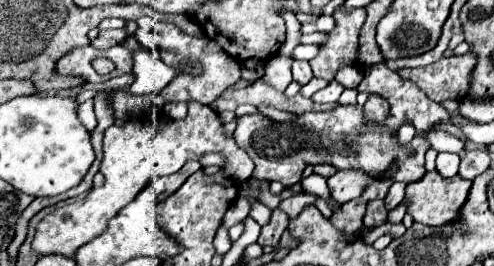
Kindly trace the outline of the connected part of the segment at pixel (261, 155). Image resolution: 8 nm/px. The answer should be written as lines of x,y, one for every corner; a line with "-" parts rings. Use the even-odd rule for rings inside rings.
398,73
394,77
396,81
402,81
402,111
398,107
398,111
392,111
390,117
386,117
382,123
370,123
364,117
360,105
336,105
332,111
304,113
282,123
272,121
260,113
254,113
254,115
238,117
238,127
234,135
236,143
252,157
258,179
280,181
286,187
300,181
306,165
318,165
318,163
328,163
338,171
358,169
374,177
376,181
372,181
358,199
344,203
330,219
330,223
342,233
358,233
362,227
362,217
366,213
368,201
374,201
378,197
384,199
390,185
396,181
414,183
420,177
424,177
426,173
424,155
430,149
430,143
426,141
426,133
432,131
438,123
452,123
452,115
440,103
430,101
416,85
412,85
412,81
402,79
-
404,119
412,121
416,129
414,139
406,147
402,147
396,139
396,131
-
392,165
396,165
396,173
388,175

